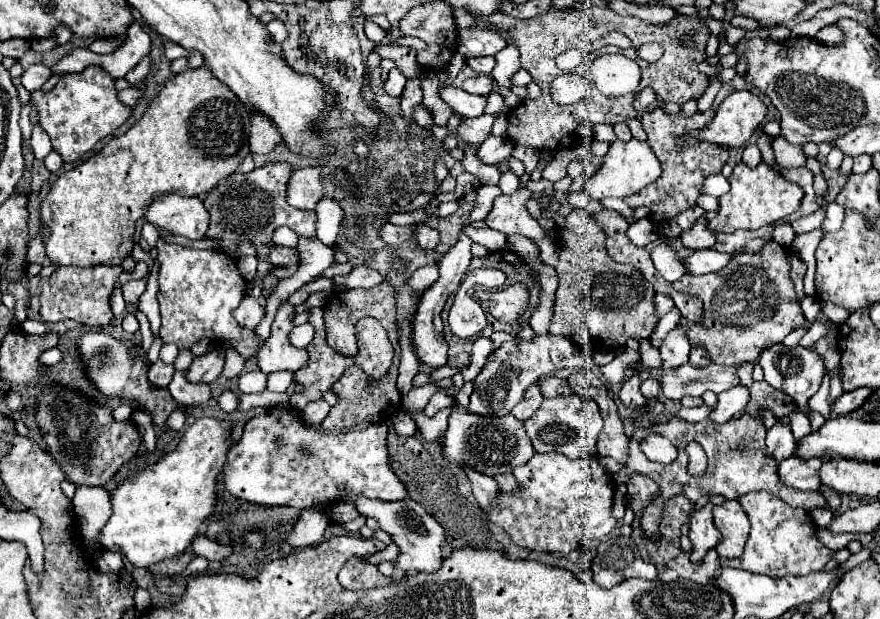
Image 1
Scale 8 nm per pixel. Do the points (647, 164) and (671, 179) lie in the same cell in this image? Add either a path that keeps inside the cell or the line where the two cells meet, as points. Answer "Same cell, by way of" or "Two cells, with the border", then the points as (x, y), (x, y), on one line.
Two cells, with the border (646, 141), (658, 157), (663, 170), (663, 174), (653, 183), (652, 187)

